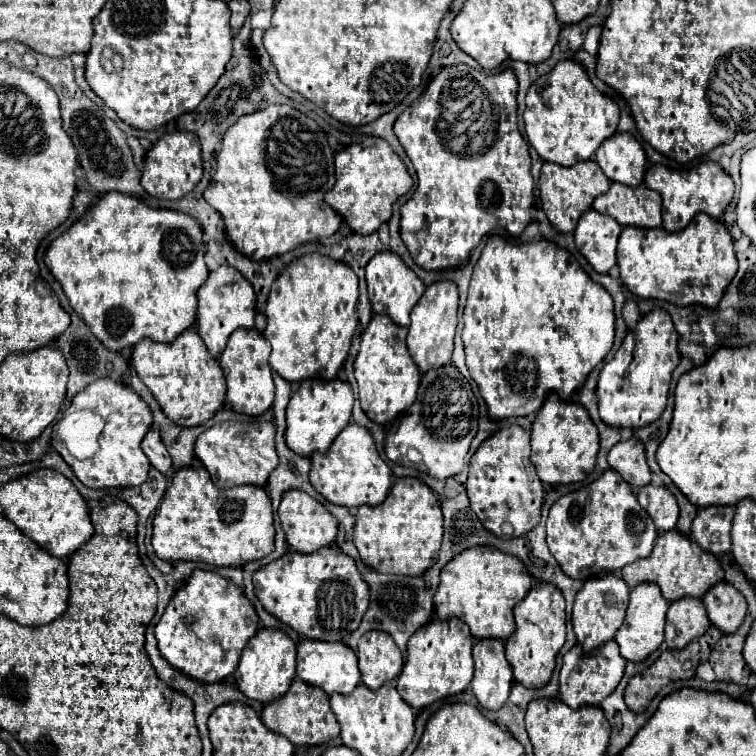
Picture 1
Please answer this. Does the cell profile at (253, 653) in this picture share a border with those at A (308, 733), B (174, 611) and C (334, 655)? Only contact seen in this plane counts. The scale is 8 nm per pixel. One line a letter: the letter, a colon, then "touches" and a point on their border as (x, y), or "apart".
A: touches (281, 695)
B: touches (242, 651)
C: touches (295, 660)

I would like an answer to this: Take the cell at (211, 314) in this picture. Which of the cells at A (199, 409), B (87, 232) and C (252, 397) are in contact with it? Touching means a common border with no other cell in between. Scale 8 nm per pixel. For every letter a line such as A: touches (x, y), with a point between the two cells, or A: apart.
A: touches (204, 343)
B: touches (197, 299)
C: touches (230, 334)

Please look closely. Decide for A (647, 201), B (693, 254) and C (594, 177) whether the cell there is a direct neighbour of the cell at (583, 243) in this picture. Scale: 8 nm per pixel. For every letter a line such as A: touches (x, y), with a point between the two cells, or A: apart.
A: touches (607, 215)
B: touches (617, 245)
C: touches (579, 219)

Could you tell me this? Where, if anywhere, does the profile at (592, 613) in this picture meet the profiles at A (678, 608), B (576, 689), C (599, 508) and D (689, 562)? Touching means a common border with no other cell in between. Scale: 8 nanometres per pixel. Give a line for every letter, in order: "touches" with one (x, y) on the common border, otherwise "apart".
A: apart
B: touches (595, 647)
C: touches (600, 574)
D: touches (623, 580)

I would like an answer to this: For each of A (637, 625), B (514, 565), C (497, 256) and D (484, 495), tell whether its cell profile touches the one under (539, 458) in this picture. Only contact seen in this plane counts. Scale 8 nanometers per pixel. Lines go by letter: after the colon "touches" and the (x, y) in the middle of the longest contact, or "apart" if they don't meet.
A: apart
B: apart
C: touches (544, 400)
D: touches (532, 462)

